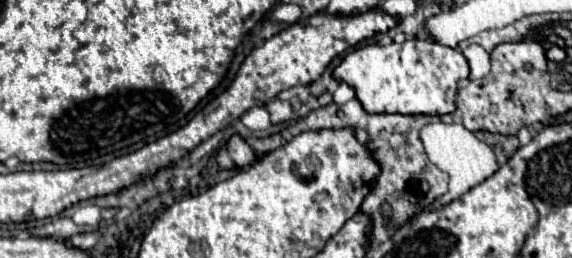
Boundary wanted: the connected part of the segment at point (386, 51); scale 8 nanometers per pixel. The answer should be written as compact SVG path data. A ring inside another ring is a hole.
M405 40L403 44L365 46L343 56L333 78L349 84L369 114L453 114L457 82L469 76L469 64L461 50L433 40Z

